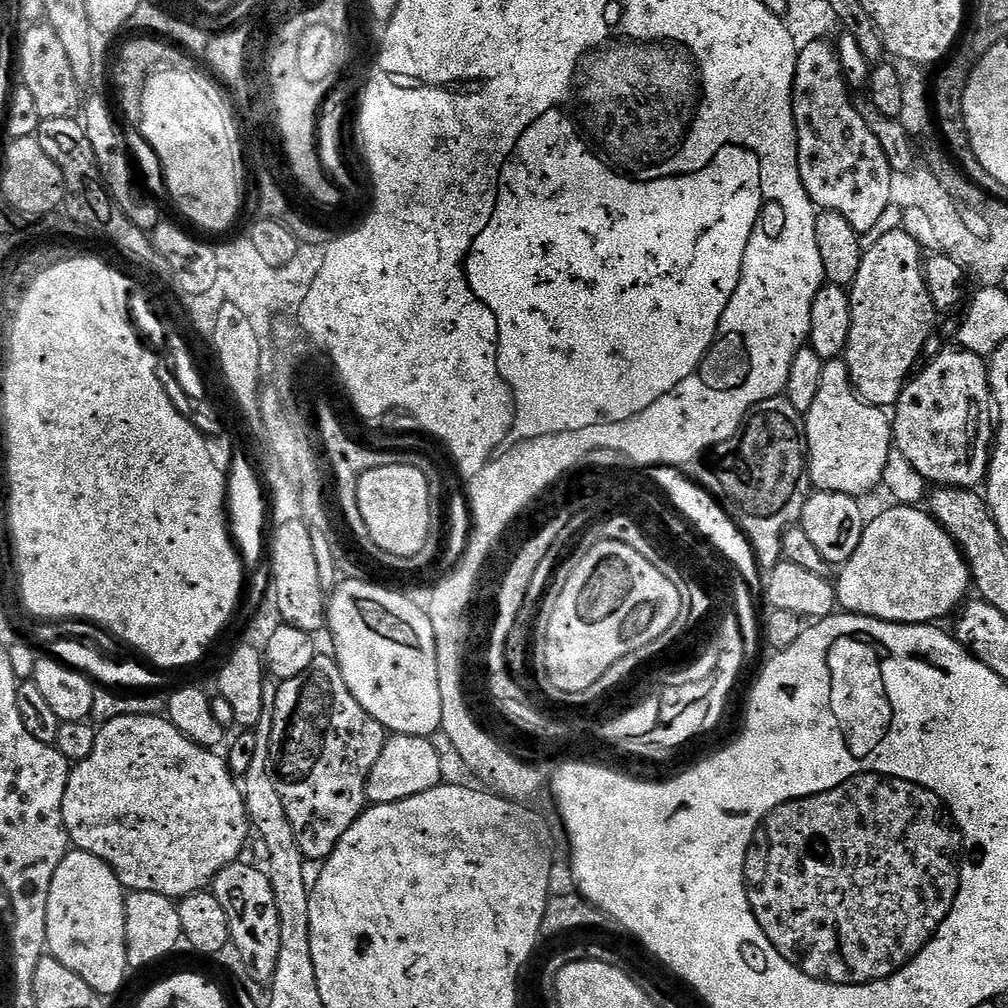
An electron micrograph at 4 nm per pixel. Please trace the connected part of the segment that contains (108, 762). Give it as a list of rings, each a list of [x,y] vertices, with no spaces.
[[[160,714],[119,716],[99,725],[94,750],[90,750],[90,758],[79,761],[69,771],[66,794],[62,798],[62,818],[68,831],[71,847],[102,858],[102,862],[106,862],[114,870],[114,874],[128,892],[162,894],[166,898],[179,902],[190,894],[205,891],[222,869],[237,863],[243,857],[240,855],[243,854],[244,843],[248,840],[248,834],[250,835],[247,808],[244,805],[244,793],[241,785],[228,768],[227,759],[223,755],[216,755],[220,754],[211,748],[203,748],[190,742],[190,738],[183,736],[169,720]]]

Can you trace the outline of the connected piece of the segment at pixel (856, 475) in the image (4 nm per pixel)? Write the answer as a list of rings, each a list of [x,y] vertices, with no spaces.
[[[843,358],[827,361],[822,370],[822,386],[814,406],[804,416],[808,435],[808,473],[813,489],[864,498],[884,482],[886,458],[894,450],[889,413],[860,399],[852,386],[848,364]]]

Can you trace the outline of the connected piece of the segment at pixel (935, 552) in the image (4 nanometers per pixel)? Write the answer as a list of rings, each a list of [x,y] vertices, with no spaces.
[[[891,506],[885,507],[883,510],[875,513],[876,517],[869,519],[864,526],[862,534],[862,542],[858,542],[858,550],[854,550],[854,554],[839,569],[840,580],[835,581],[836,599],[839,607],[845,613],[853,616],[872,616],[875,620],[889,620],[895,624],[931,624],[940,622],[943,616],[948,616],[957,611],[969,599],[970,589],[972,588],[972,575],[968,569],[968,563],[964,561],[964,556],[960,553],[960,547],[954,542],[954,538],[950,538],[950,534],[946,534],[946,530],[942,525],[933,518],[931,511],[925,510],[920,506]]]

